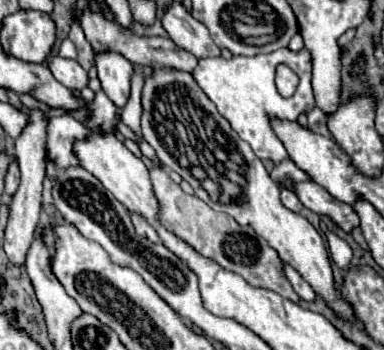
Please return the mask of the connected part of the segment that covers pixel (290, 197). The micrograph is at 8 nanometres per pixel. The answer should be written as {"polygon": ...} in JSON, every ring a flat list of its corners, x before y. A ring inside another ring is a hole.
{"polygon":[[281,189,281,201,283,201,283,205,285,205,287,209,291,209,291,211,295,211,295,213,299,213,299,211,303,209,301,201,297,199,297,195,295,195,293,191,289,191,289,189]]}

